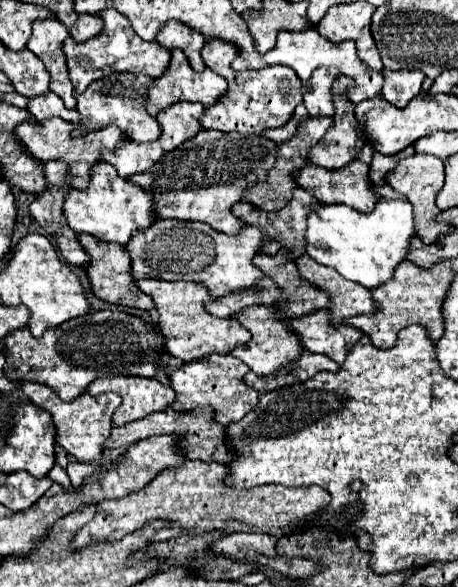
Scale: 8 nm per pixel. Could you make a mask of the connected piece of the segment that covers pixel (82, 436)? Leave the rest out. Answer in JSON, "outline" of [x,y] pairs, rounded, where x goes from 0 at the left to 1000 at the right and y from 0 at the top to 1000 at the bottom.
{"outline":[[[50,651],[46,658],[50,671],[85,695],[103,698],[116,709],[116,719],[124,726],[124,756],[133,756],[155,777],[164,777],[172,787],[212,787],[225,777],[229,767],[229,750],[242,739],[242,712],[255,692],[264,688],[264,675],[251,668],[199,675],[199,671],[177,671],[159,685],[138,685],[107,658],[81,654],[81,651]]]}

